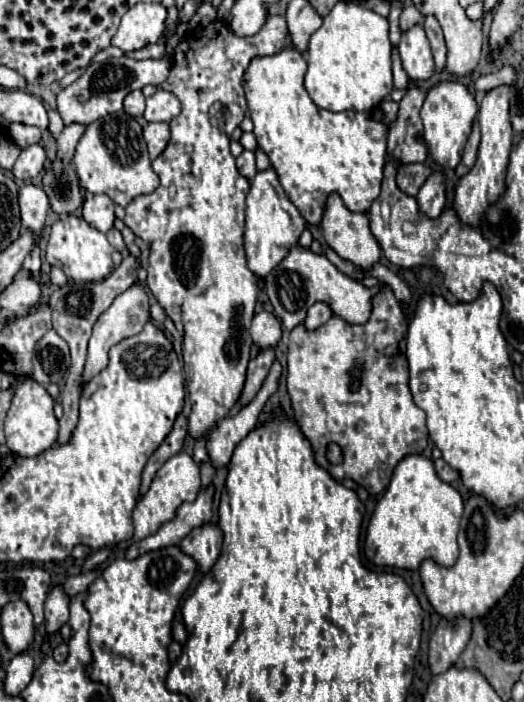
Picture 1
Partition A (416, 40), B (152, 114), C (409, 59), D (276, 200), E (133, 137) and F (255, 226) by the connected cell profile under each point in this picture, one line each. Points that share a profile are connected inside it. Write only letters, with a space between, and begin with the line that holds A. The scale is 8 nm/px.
A C
B
D F
E

